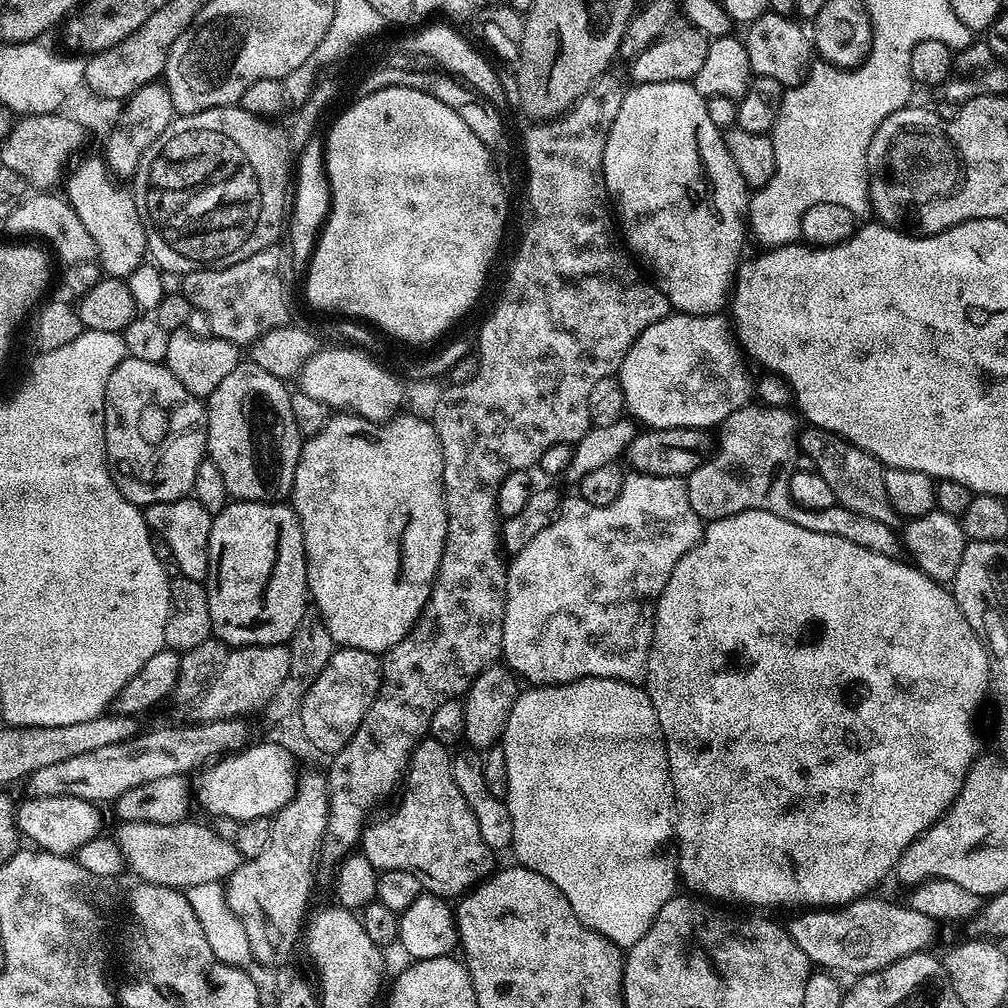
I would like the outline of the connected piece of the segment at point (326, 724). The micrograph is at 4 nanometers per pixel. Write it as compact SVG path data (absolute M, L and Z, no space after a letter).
M337 647L330 662L326 662L326 670L318 674L318 682L310 686L298 709L305 738L320 752L335 754L342 751L350 738L354 738L358 726L362 726L366 710L370 710L374 698L380 693L381 675L382 660L377 653Z

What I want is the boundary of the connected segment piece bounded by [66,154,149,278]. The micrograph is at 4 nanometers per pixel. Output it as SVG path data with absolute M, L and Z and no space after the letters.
M103 155L88 156L69 174L66 199L68 205L74 210L74 214L78 214L78 218L82 218L82 226L86 226L90 238L94 238L96 260L101 269L109 277L127 278L134 270L138 270L141 264L145 263L146 257L149 255L148 239L144 223L138 214L135 195L129 189L127 192L120 184L112 184L112 179L114 179L113 173Z

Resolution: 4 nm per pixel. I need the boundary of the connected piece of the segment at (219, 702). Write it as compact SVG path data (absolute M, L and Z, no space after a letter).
M250 644L236 646L229 651L226 666L216 681L209 684L203 693L205 721L247 717L255 708L271 705L278 686L287 678L290 670L291 647L288 644Z

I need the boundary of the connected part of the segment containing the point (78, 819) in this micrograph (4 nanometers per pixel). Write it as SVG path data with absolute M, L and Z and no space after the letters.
M59 796L58 798L24 798L15 809L16 827L19 835L24 836L41 852L71 857L90 838L101 835L100 812L91 800Z

